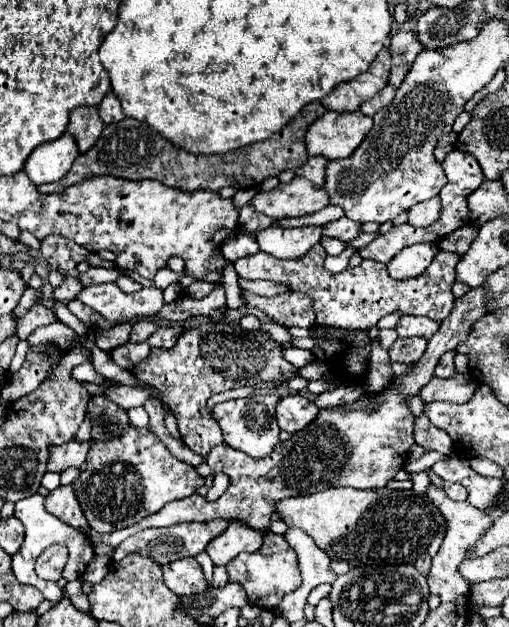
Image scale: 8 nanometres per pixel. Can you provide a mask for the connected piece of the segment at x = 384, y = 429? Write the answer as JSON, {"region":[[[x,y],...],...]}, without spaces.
{"region":[[[485,286],[471,288],[465,296],[455,300],[455,306],[453,306],[451,314],[441,322],[439,332],[431,336],[429,346],[427,346],[425,354],[421,356],[421,360],[417,364],[413,364],[409,368],[409,372],[405,372],[405,376],[395,376],[393,378],[393,384],[395,384],[393,388],[383,390],[383,392],[379,392],[375,396],[365,394],[357,402],[343,404],[343,406],[337,406],[337,408],[321,408],[317,418],[313,420],[313,424],[305,426],[301,432],[295,432],[287,442],[279,442],[275,446],[275,450],[269,456],[265,456],[265,458],[259,458],[259,460],[251,458],[245,452],[229,448],[227,444],[215,446],[211,450],[211,454],[205,456],[205,464],[209,464],[211,470],[223,472],[223,474],[229,476],[229,488],[225,490],[225,494],[219,500],[207,502],[205,497],[193,494],[185,498],[185,500],[177,500],[177,502],[167,504],[165,508],[161,508],[161,512],[157,512],[153,516],[147,516],[145,520],[141,520],[135,526],[129,526],[125,530],[117,530],[117,532],[109,532],[109,534],[99,534],[91,529],[88,534],[89,539],[107,542],[111,546],[119,546],[127,536],[133,536],[135,532],[151,528],[151,526],[173,526],[173,524],[179,524],[179,522],[193,522],[193,520],[195,522],[211,522],[211,520],[217,520],[217,518],[223,518],[223,520],[241,520],[241,522],[247,522],[251,528],[267,528],[269,526],[269,518],[273,514],[275,502],[279,502],[283,498],[305,496],[305,494],[311,494],[311,492],[317,492],[317,490],[325,490],[325,488],[331,488],[331,486],[351,486],[351,488],[369,488],[369,490],[385,486],[403,468],[403,464],[407,462],[409,448],[415,442],[413,440],[413,418],[415,416],[409,410],[407,396],[417,396],[419,394],[419,390],[433,378],[437,360],[445,352],[455,350],[465,340],[465,336],[469,336],[469,328],[477,320],[481,320],[481,316],[487,316],[485,314]]]}

